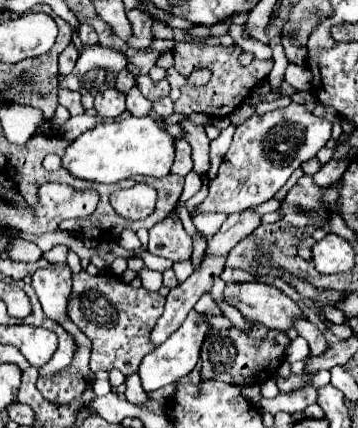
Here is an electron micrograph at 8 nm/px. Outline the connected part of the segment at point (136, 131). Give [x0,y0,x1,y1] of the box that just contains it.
[62,117,174,185]

